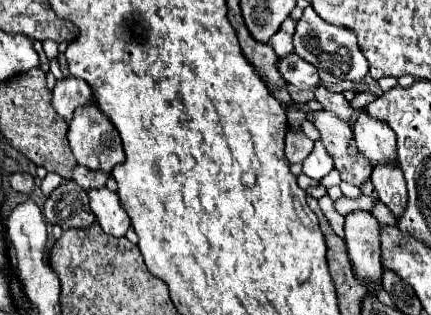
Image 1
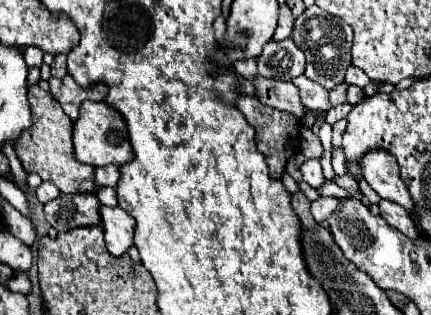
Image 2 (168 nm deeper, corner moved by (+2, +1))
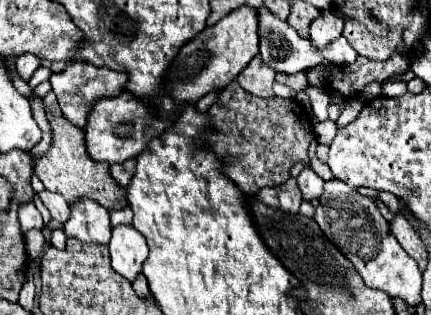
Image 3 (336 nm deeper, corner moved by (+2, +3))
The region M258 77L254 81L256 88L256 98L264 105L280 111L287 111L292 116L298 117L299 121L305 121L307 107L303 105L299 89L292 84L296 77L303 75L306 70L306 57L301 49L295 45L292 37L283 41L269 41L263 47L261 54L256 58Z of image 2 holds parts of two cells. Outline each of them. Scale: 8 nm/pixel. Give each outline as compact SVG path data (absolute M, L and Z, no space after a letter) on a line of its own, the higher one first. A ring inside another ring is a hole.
M292 37L269 41L256 58L258 76L280 81L294 81L306 70L306 57Z
M256 77L254 81L256 98L264 105L280 111L287 111L292 116L298 117L299 121L305 121L307 107L303 105L299 89L292 81L280 81L276 79Z

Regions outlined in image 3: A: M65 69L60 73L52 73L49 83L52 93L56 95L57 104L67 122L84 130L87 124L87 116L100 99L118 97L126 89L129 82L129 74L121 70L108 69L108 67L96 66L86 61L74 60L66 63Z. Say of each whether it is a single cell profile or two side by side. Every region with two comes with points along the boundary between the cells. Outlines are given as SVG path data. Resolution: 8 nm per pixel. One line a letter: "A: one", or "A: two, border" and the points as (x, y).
A: one

